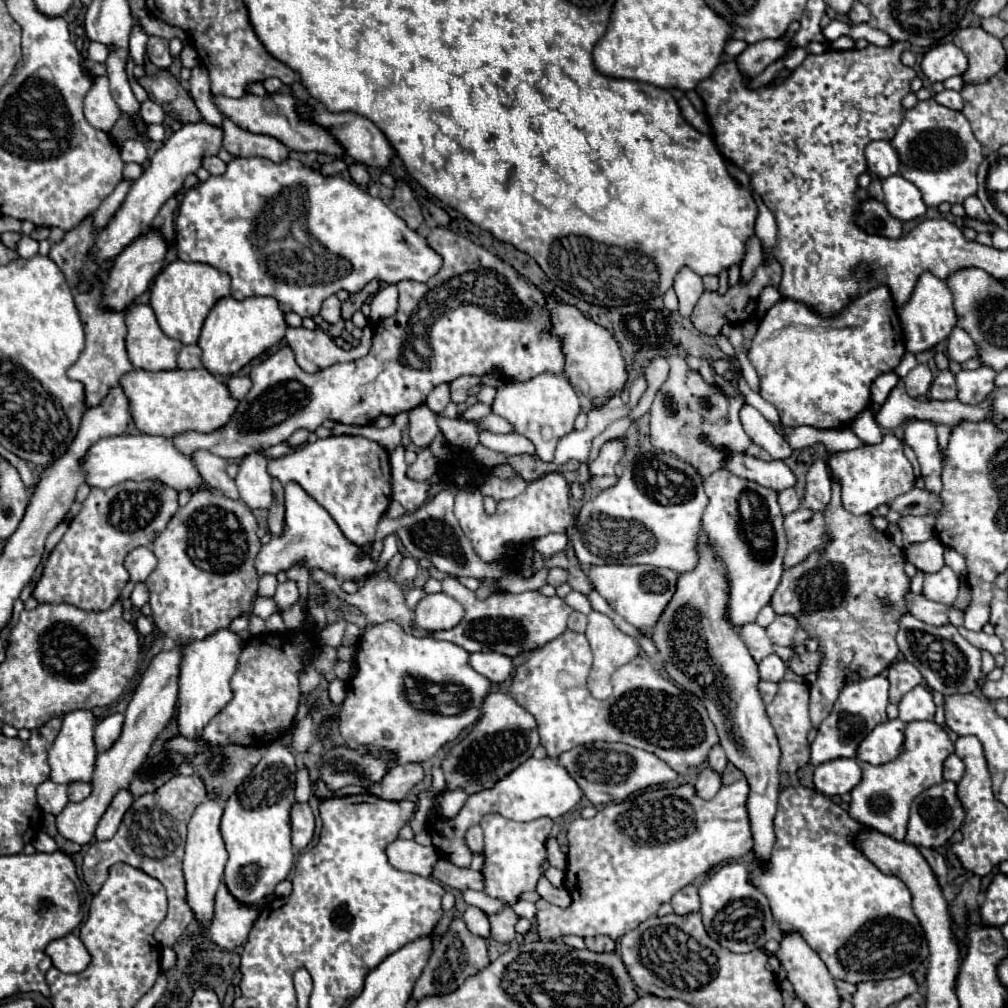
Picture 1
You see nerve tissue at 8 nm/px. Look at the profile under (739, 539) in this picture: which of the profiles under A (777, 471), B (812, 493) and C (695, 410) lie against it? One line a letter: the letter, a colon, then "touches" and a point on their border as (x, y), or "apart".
A: touches (750, 480)
B: apart
C: touches (712, 473)

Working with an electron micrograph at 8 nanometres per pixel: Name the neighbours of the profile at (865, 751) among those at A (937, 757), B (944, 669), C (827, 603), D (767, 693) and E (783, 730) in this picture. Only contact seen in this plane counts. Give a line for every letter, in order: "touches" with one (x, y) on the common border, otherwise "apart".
A: touches (894, 757)
B: apart
C: apart
D: apart
E: apart

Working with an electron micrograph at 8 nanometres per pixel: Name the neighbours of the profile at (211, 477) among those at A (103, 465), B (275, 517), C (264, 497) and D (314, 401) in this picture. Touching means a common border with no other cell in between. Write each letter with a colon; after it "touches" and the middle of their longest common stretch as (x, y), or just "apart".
A: touches (202, 477)
B: apart
C: touches (237, 489)
D: touches (211, 453)

